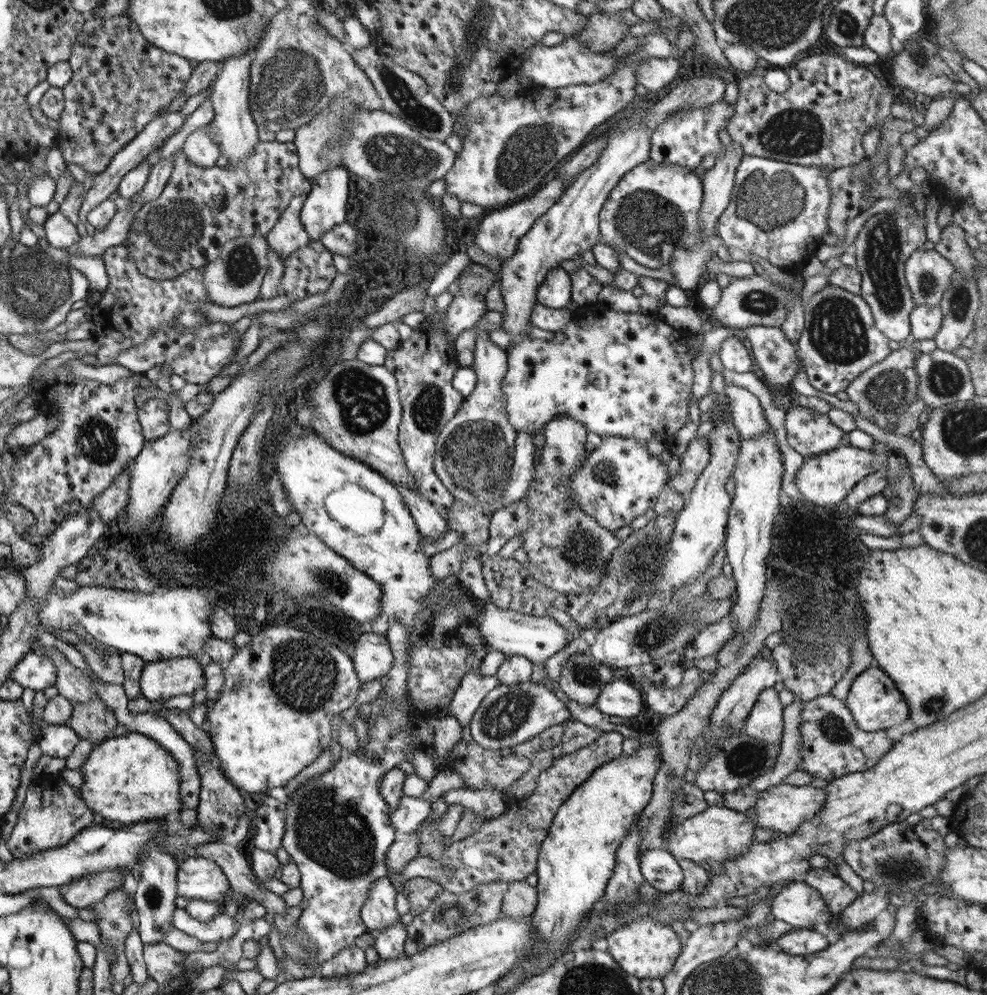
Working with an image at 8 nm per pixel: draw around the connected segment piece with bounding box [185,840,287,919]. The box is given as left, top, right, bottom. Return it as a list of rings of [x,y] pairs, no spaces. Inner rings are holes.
[[[211,841],[189,848],[188,857],[205,857],[215,861],[224,872],[227,883],[233,894],[241,894],[249,900],[259,903],[264,911],[275,919],[285,918],[284,901],[275,894],[268,892],[252,874],[247,854],[243,854],[241,847],[231,846],[221,841]]]

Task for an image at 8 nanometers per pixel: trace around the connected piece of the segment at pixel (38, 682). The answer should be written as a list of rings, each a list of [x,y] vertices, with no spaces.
[[[31,650],[15,664],[9,680],[17,682],[23,689],[43,690],[55,684],[55,666],[49,657]]]

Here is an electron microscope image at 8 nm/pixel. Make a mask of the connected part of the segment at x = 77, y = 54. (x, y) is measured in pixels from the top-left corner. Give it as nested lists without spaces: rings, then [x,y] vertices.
[[[127,15],[85,17],[79,34],[75,36],[68,63],[72,70],[70,81],[62,88],[64,105],[59,118],[57,139],[64,145],[62,159],[81,166],[89,175],[102,171],[111,157],[123,148],[152,118],[157,110],[177,97],[190,77],[189,61],[151,46],[138,26]]]

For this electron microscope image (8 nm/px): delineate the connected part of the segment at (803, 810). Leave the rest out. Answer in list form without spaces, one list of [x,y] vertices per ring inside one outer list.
[[[785,783],[762,790],[757,797],[755,808],[757,813],[751,820],[756,824],[757,830],[772,830],[779,834],[793,834],[800,824],[811,820],[823,806],[826,794],[823,789],[811,785],[791,786]]]

